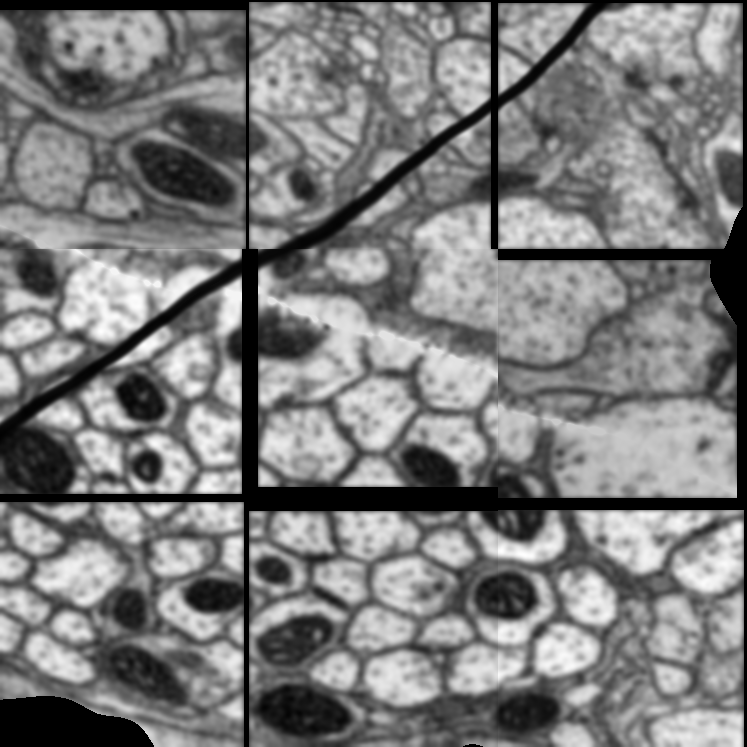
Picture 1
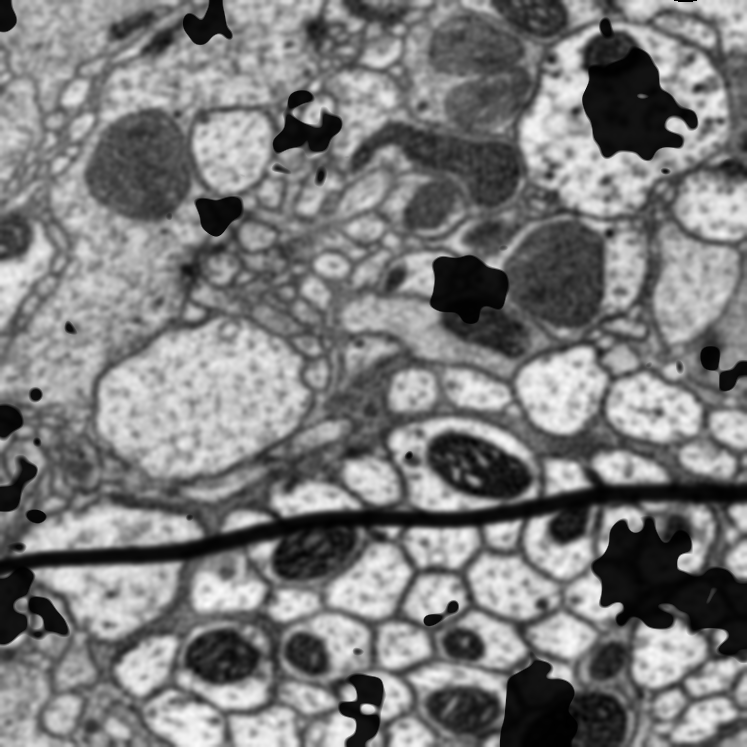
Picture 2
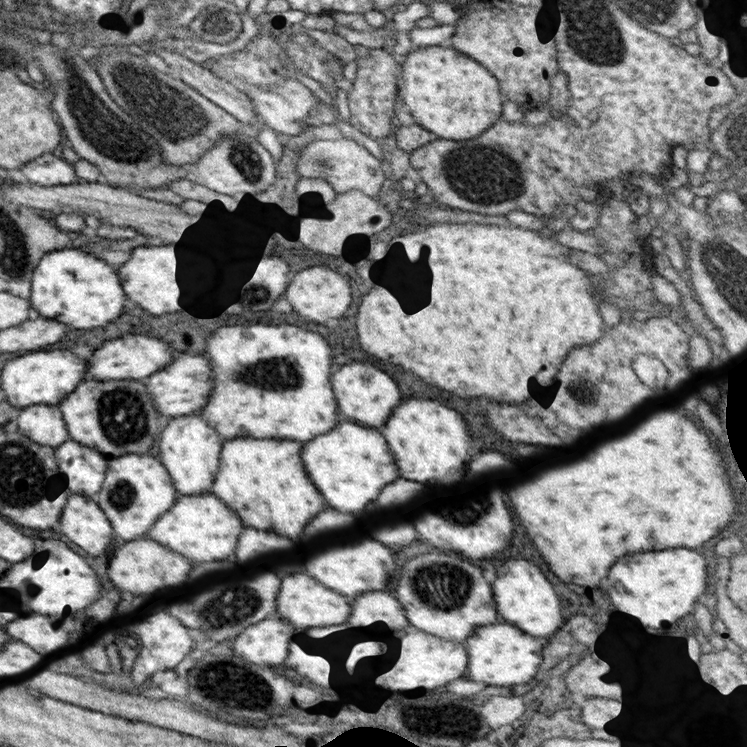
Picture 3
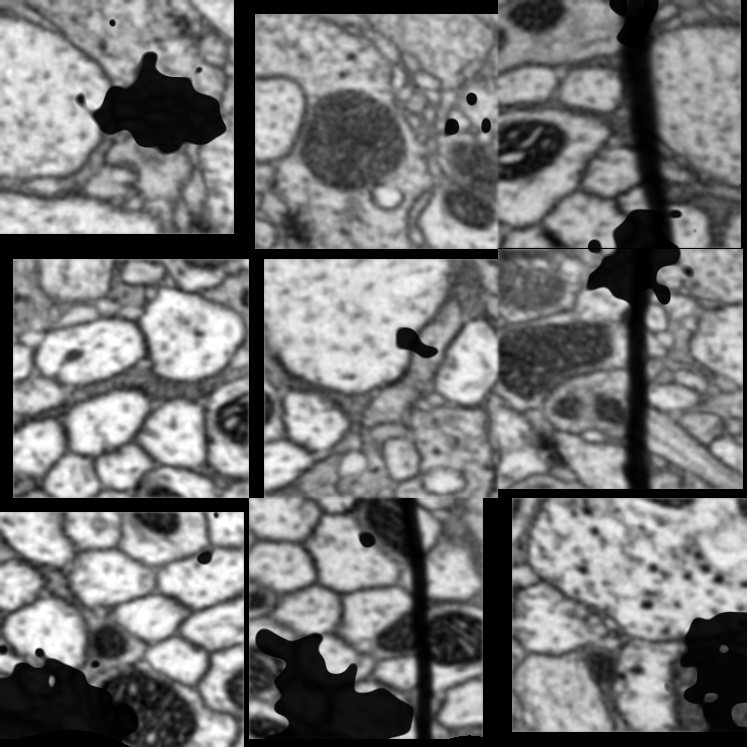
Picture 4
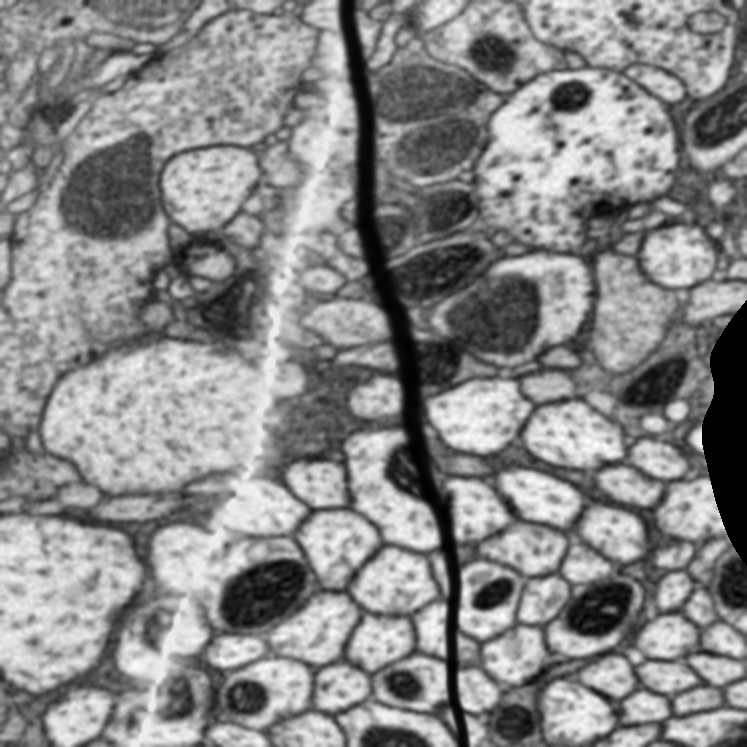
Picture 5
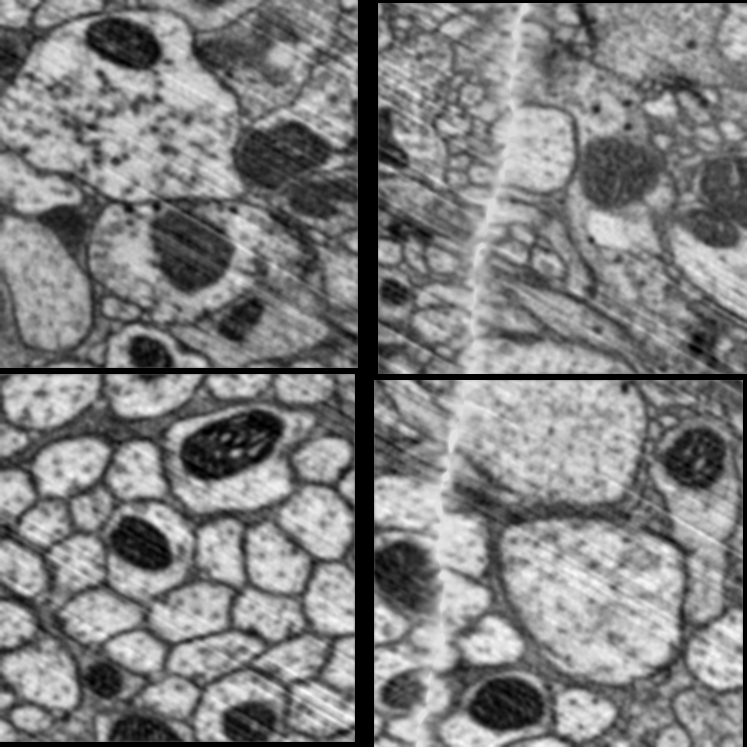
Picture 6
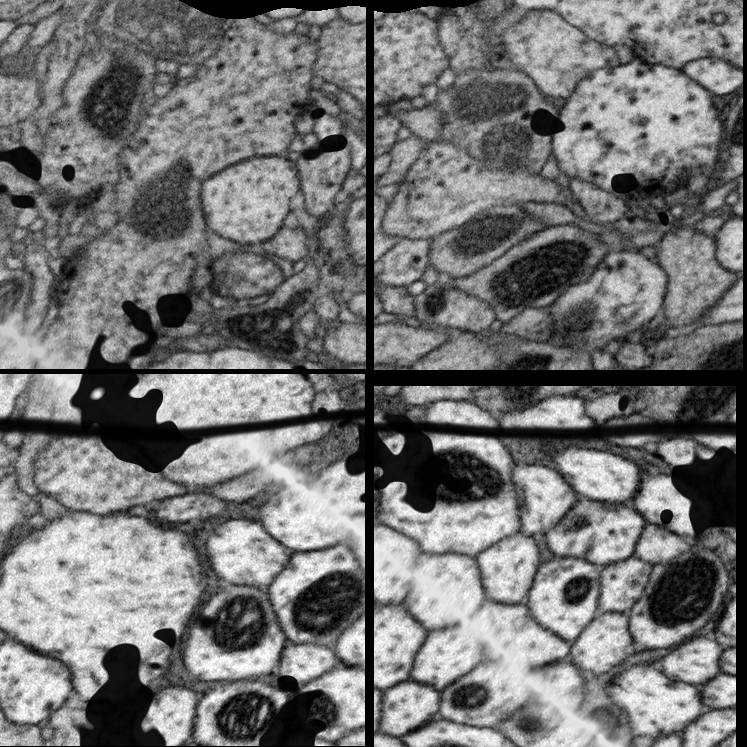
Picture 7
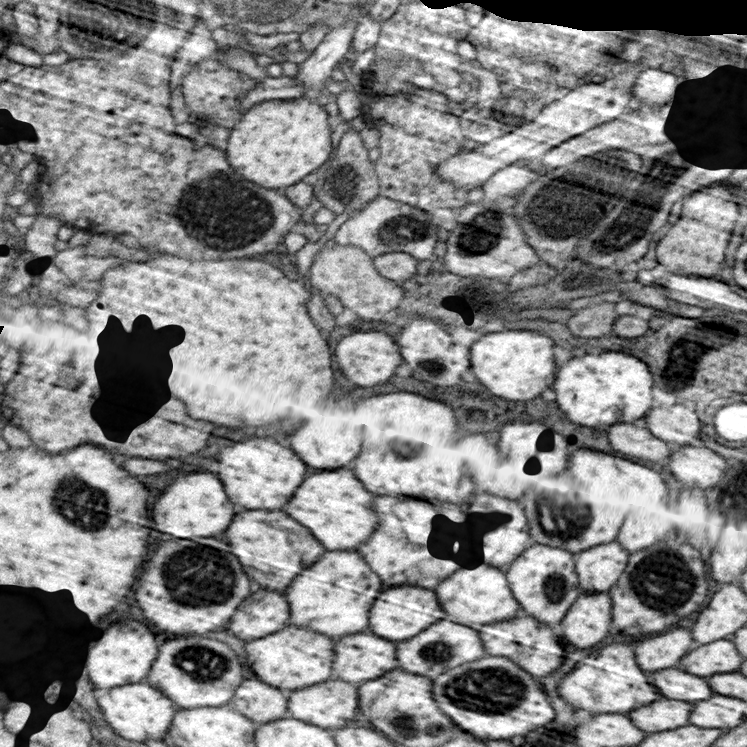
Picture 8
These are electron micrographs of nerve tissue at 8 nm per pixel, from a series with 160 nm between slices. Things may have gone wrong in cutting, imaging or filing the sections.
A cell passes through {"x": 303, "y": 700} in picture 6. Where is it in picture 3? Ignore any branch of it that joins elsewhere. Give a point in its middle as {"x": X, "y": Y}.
{"x": 301, "y": 604}

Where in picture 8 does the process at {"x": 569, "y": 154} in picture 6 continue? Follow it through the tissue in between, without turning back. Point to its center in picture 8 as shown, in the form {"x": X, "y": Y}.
{"x": 280, "y": 143}

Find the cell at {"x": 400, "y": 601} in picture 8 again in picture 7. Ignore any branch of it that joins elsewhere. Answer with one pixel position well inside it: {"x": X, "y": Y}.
{"x": 449, "y": 655}

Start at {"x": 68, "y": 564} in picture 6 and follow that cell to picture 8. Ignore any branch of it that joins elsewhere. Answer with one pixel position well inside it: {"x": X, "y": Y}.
{"x": 597, "y": 571}

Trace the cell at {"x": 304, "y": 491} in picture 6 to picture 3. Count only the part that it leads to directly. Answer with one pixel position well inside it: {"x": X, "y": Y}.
{"x": 340, "y": 469}

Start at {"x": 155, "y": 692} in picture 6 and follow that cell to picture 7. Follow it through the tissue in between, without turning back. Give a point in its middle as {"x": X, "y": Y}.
{"x": 552, "y": 739}

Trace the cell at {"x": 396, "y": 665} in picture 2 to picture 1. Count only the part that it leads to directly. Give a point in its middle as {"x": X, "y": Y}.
{"x": 340, "y": 578}

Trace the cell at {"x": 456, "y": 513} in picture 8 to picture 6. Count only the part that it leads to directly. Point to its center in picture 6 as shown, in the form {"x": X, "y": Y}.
{"x": 273, "y": 566}

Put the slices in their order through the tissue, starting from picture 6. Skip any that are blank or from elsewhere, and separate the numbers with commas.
6, 4, 2, 5, 7, 1, 3, 8

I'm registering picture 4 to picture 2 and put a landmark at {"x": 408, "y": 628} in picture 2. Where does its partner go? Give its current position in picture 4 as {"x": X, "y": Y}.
{"x": 315, "y": 587}

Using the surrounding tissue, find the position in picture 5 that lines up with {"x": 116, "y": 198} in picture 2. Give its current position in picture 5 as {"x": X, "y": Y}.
{"x": 75, "y": 228}

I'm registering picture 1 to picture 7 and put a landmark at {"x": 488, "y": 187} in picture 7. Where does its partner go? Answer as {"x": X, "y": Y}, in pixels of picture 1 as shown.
{"x": 253, "y": 90}

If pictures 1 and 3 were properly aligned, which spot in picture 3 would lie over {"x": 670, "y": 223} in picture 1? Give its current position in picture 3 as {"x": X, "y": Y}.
{"x": 640, "y": 287}

